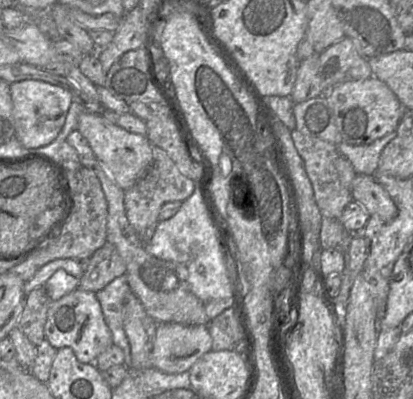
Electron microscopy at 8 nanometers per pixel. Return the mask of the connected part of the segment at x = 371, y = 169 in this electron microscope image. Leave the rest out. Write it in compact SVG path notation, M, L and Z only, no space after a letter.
M397 131L368 145L338 144L338 151L352 164L356 174L374 175L383 149L397 136Z

